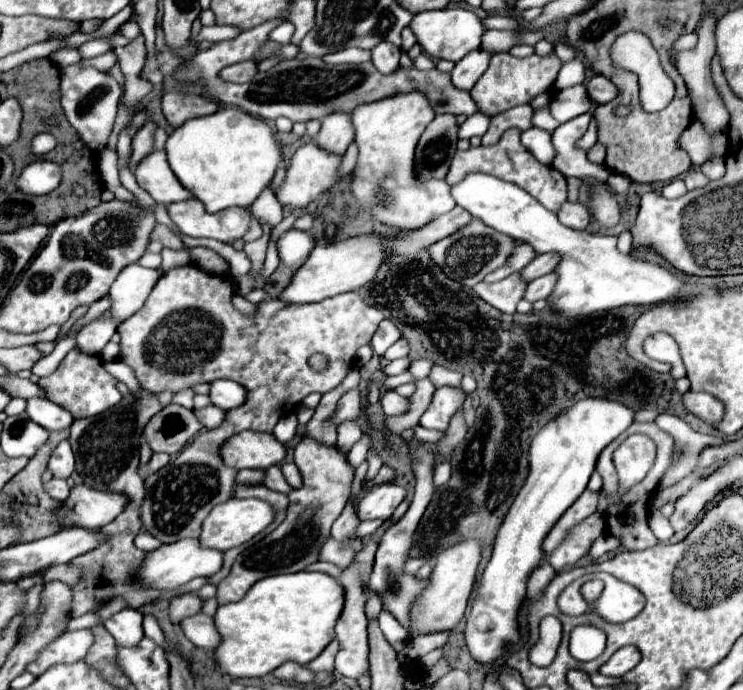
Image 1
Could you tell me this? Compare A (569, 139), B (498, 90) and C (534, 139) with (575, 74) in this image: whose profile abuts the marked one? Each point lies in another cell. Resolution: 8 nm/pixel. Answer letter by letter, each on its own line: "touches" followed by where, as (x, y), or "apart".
A: apart
B: touches (556, 76)
C: apart

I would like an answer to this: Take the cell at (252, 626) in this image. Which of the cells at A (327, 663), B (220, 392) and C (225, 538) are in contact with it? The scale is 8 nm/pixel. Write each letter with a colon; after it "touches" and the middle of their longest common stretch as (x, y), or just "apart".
A: touches (319, 653)
B: apart
C: apart

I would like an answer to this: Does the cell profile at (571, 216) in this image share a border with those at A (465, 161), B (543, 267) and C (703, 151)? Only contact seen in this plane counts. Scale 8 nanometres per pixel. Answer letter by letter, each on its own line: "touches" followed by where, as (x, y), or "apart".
A: touches (560, 206)
B: apart
C: apart

